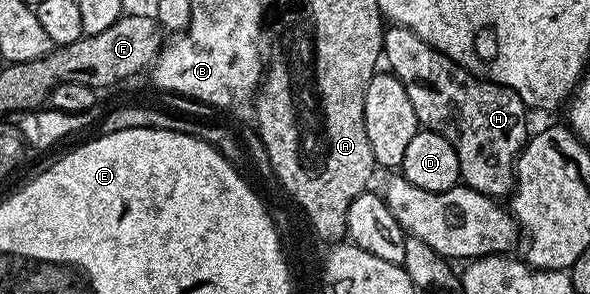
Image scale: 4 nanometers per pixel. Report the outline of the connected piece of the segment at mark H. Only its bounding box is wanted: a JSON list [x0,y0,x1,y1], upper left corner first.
[382,24,528,198]

